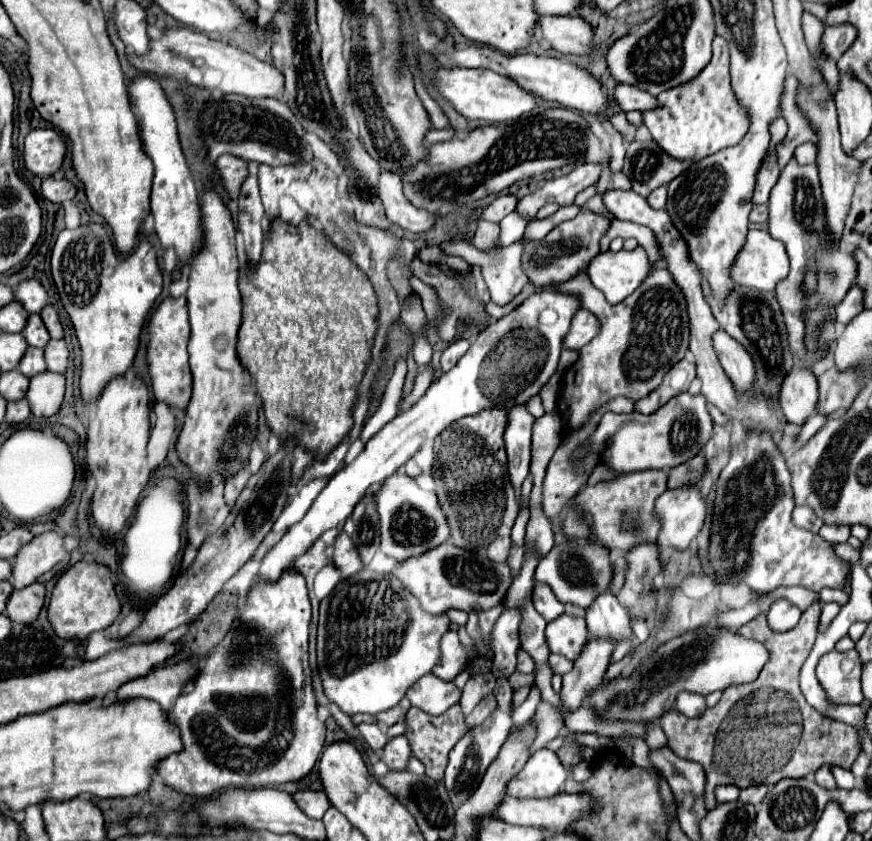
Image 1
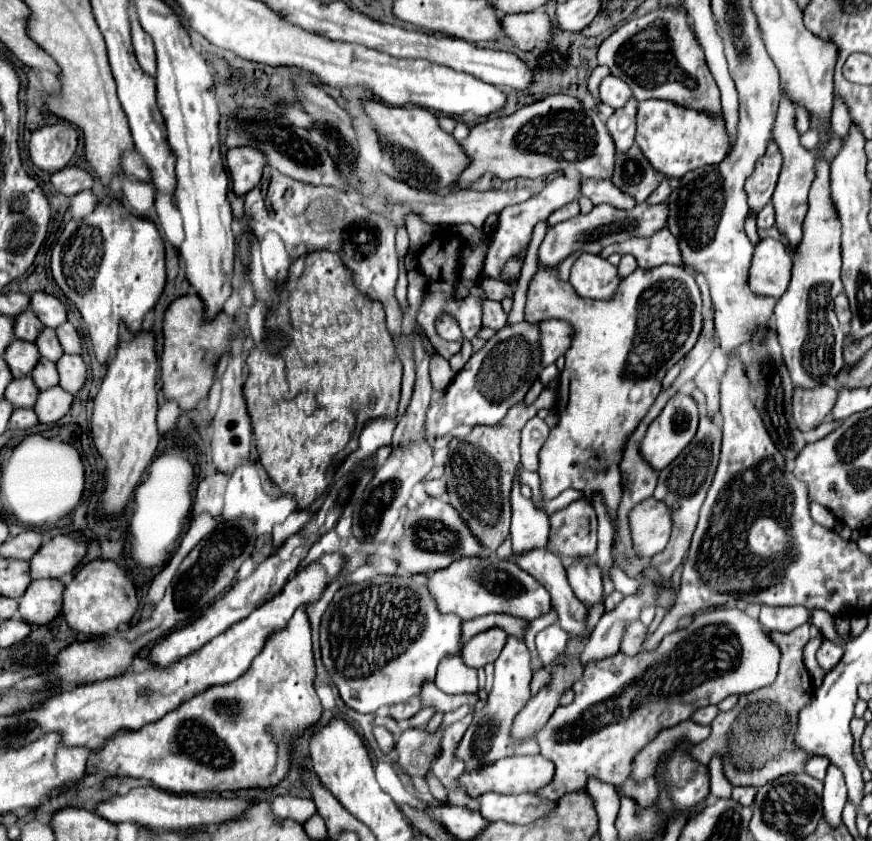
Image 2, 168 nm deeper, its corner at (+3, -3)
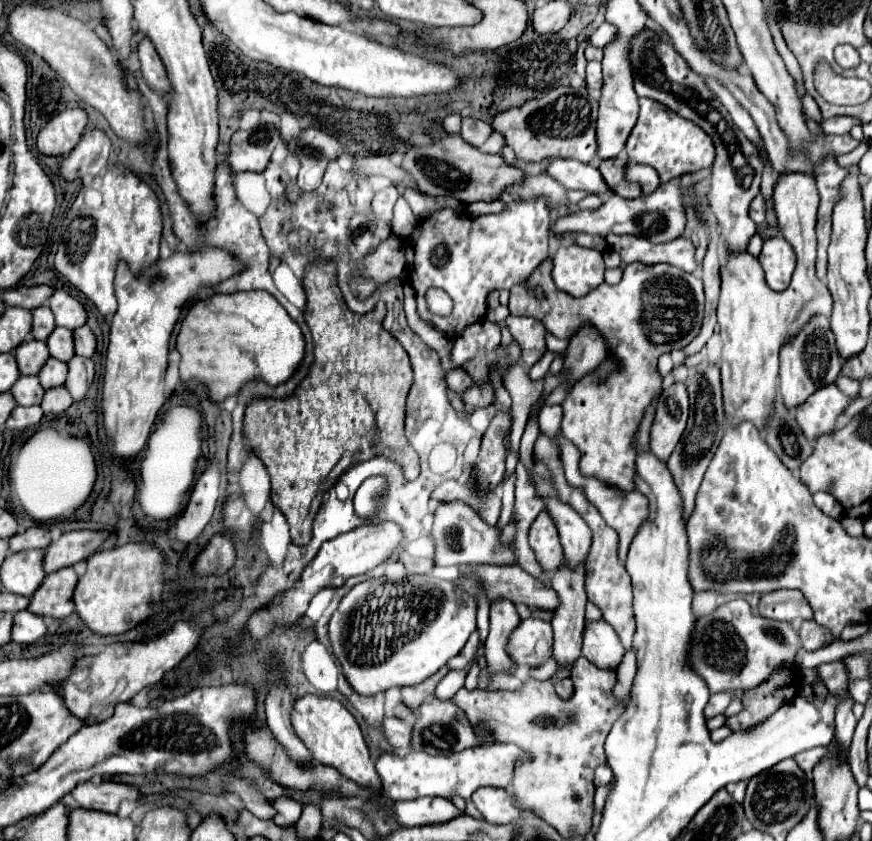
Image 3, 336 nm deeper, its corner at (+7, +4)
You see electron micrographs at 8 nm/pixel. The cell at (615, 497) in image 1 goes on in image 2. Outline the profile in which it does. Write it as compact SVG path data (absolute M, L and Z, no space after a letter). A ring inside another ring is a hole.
M584 499L550 515L550 545L546 549L558 557L580 557L596 553L596 517L594 507Z

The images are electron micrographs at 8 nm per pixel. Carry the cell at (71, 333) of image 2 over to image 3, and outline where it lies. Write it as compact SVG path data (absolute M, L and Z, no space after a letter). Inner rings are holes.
M80 326L74 330L74 352L78 356L90 358L96 350L96 338L88 326Z

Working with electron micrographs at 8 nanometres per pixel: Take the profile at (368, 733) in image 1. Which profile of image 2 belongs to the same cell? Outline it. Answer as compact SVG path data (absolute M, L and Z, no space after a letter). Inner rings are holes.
M374 727L374 737L376 737L382 753L390 755L392 749L394 749L394 743L396 743L396 741L394 741L394 735L392 735L386 727Z

